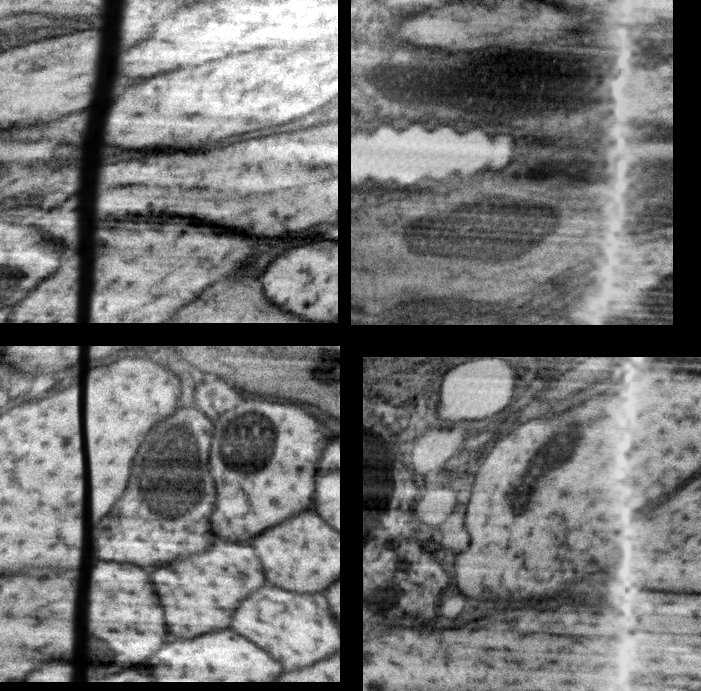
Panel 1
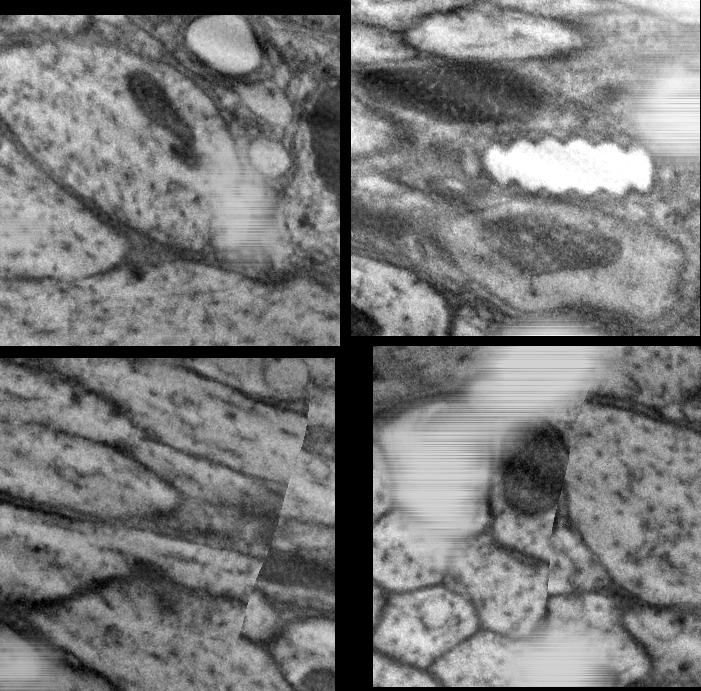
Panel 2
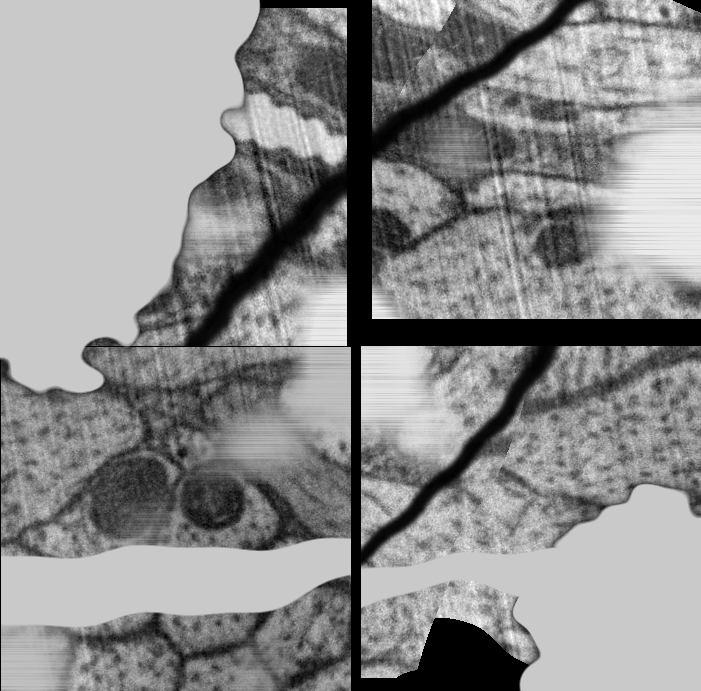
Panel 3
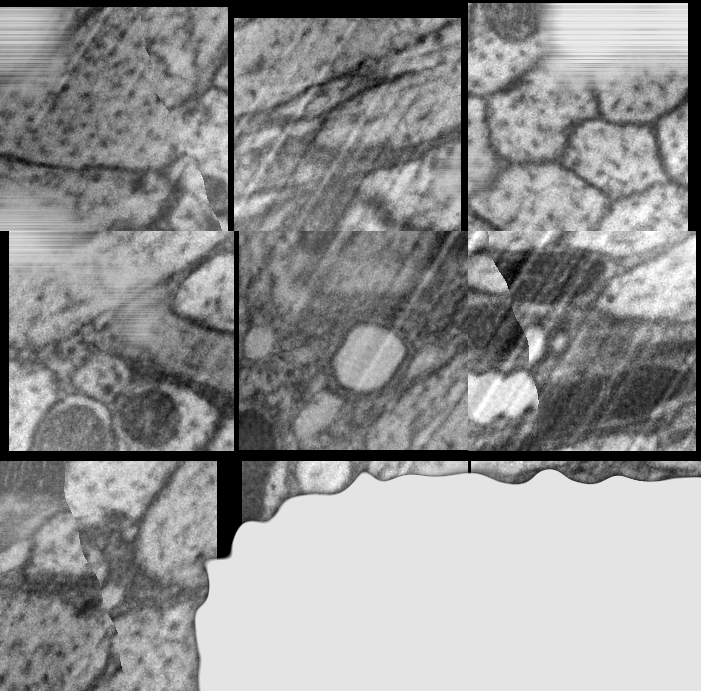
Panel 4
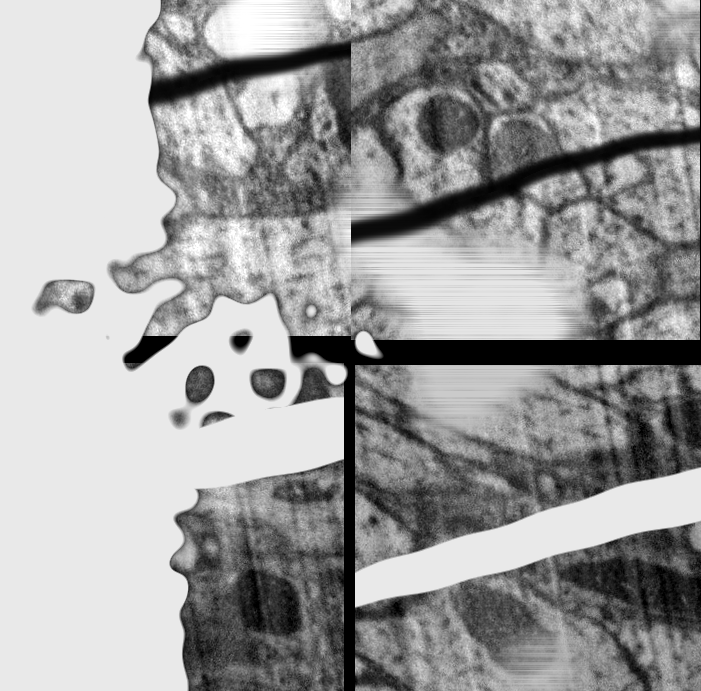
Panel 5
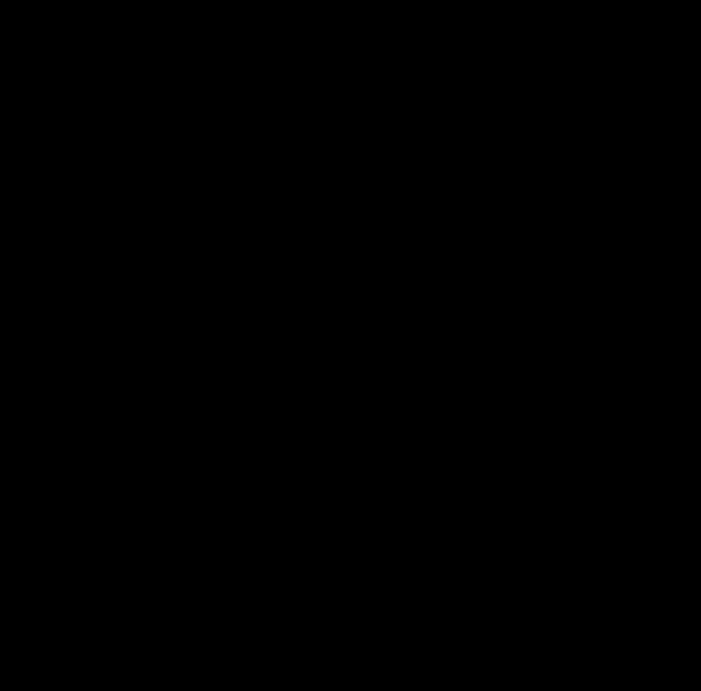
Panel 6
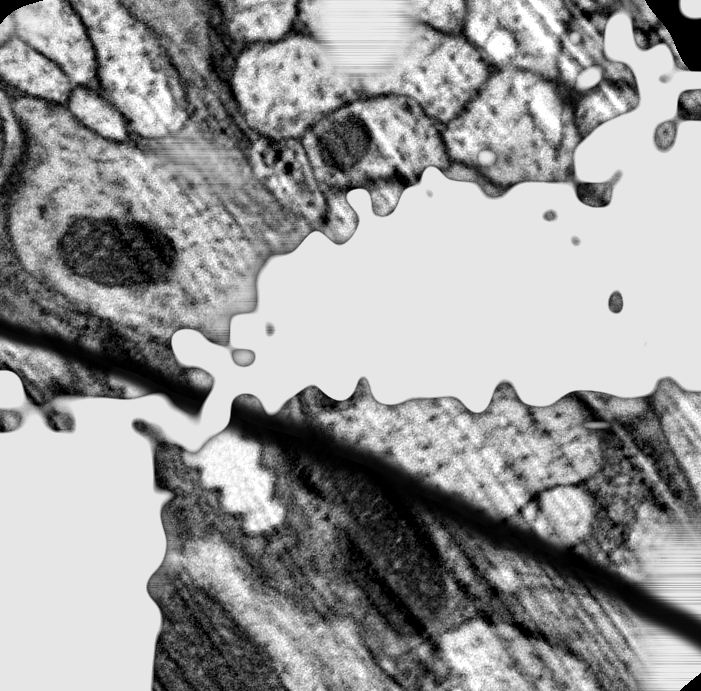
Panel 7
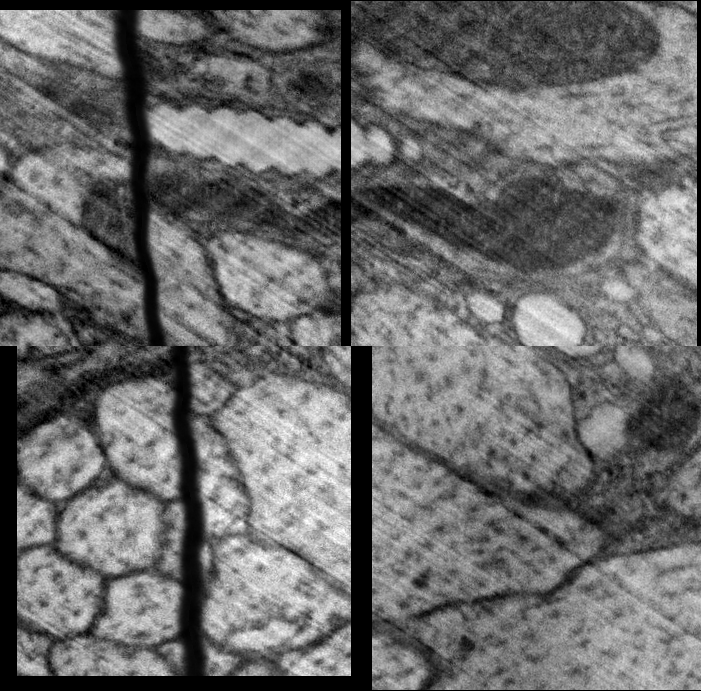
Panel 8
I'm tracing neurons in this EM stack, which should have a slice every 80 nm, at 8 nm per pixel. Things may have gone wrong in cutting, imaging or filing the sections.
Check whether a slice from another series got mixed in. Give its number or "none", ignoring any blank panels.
none

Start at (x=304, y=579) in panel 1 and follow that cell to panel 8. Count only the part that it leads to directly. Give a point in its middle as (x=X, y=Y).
(x=92, y=526)

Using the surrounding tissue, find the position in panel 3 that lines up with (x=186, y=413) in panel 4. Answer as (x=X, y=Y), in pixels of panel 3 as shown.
(x=246, y=506)

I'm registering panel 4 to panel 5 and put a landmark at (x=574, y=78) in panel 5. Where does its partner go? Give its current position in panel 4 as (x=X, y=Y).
(x=21, y=356)

